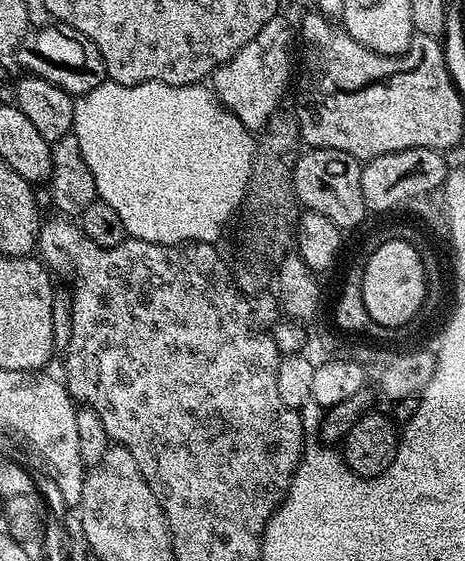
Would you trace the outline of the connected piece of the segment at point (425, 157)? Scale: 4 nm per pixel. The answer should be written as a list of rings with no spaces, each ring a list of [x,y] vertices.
[[[407,148],[382,154],[367,161],[362,167],[362,198],[373,213],[388,212],[391,208],[400,210],[410,198],[418,194],[443,189],[448,173],[443,151],[435,148]]]

